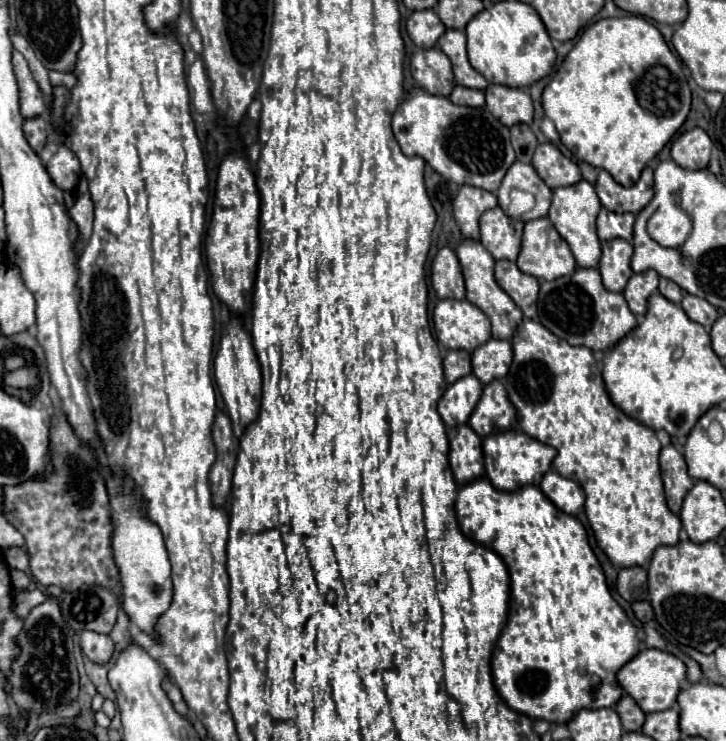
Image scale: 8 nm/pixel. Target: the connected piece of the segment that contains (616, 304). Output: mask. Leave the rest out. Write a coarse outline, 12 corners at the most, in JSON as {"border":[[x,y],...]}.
{"border":[[597,269],[543,281],[539,321],[607,351],[637,327]]}

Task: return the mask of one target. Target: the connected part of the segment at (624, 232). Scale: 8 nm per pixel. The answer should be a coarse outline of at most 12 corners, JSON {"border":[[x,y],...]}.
{"border":[[601,209],[597,235],[631,241],[635,215]]}

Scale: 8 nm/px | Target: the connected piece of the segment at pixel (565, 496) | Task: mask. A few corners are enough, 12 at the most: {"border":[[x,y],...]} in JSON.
{"border":[[549,471],[543,493],[565,513],[583,511],[583,487]]}

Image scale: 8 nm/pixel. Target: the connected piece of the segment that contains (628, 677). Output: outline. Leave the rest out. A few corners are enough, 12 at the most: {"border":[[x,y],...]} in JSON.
{"border":[[643,649],[617,679],[645,713],[677,703],[687,665]]}

